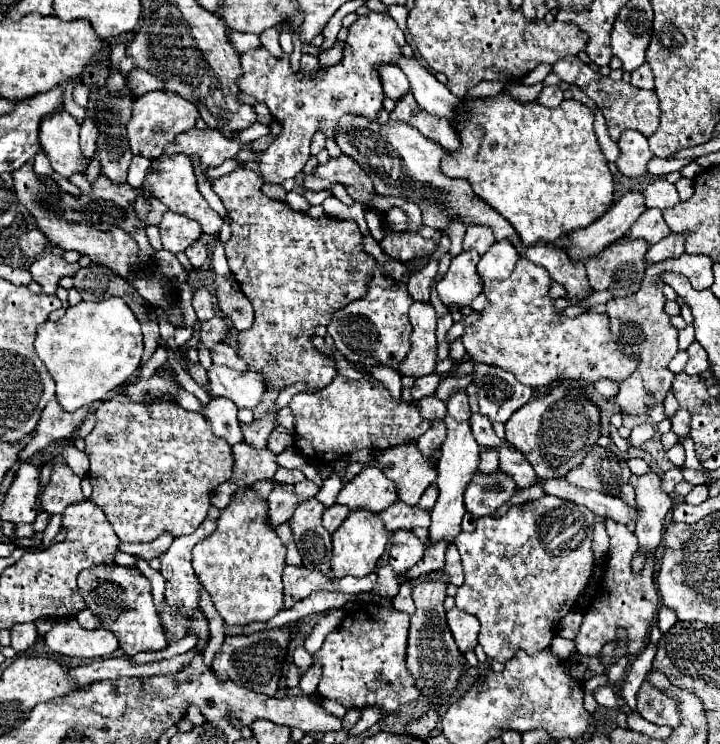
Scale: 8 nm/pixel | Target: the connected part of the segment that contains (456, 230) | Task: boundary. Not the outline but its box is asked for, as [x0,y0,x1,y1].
[443,221,465,257]

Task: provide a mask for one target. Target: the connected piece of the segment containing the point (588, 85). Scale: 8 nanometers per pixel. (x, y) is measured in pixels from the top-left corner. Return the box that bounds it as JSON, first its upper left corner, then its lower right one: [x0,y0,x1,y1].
[553,57,659,141]

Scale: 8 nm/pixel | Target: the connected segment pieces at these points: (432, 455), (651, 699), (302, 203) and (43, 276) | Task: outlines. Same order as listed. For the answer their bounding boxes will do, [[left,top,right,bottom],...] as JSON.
[[417,419,447,461],[637,679,679,727],[285,191,311,213],[29,253,79,294]]

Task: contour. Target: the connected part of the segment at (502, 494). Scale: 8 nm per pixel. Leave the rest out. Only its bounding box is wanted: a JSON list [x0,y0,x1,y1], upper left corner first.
[465,469,517,517]

